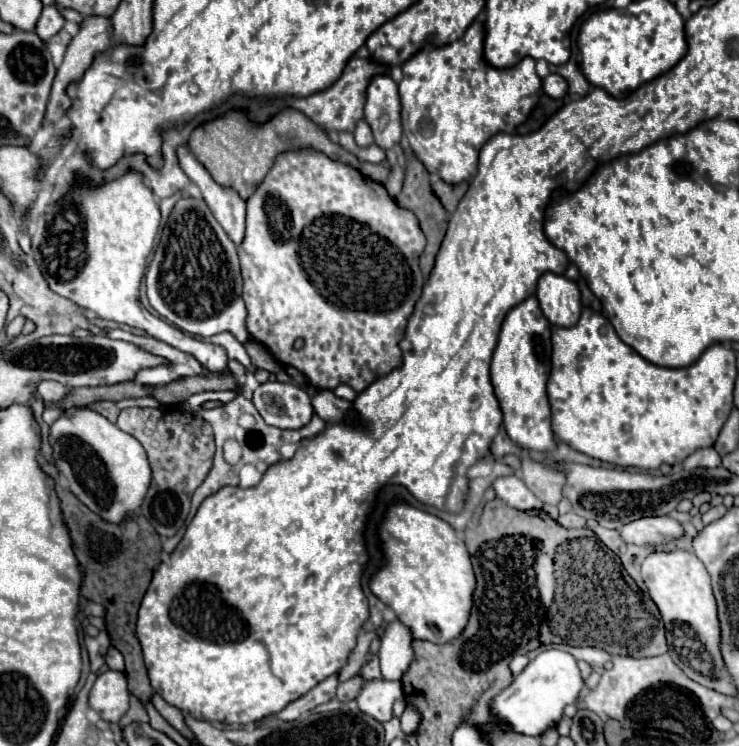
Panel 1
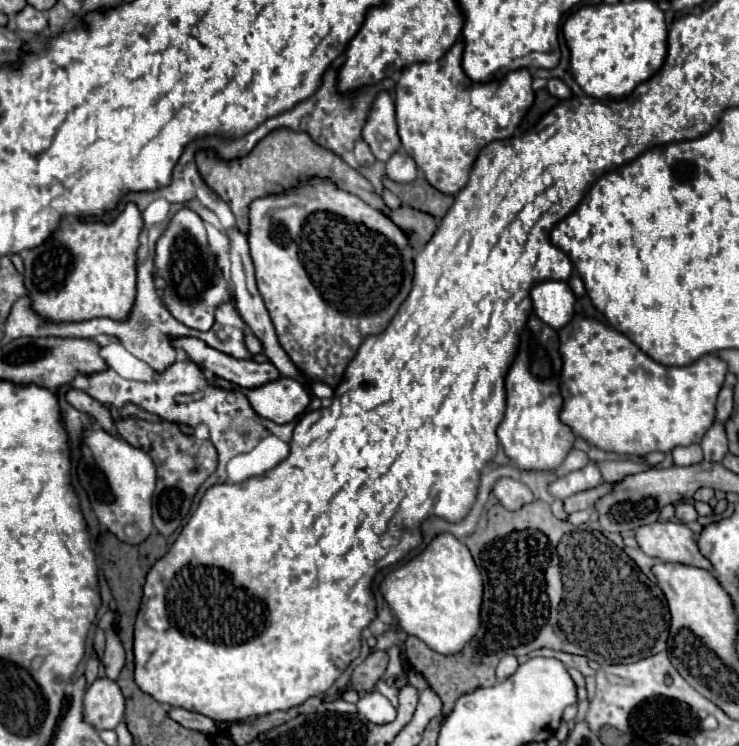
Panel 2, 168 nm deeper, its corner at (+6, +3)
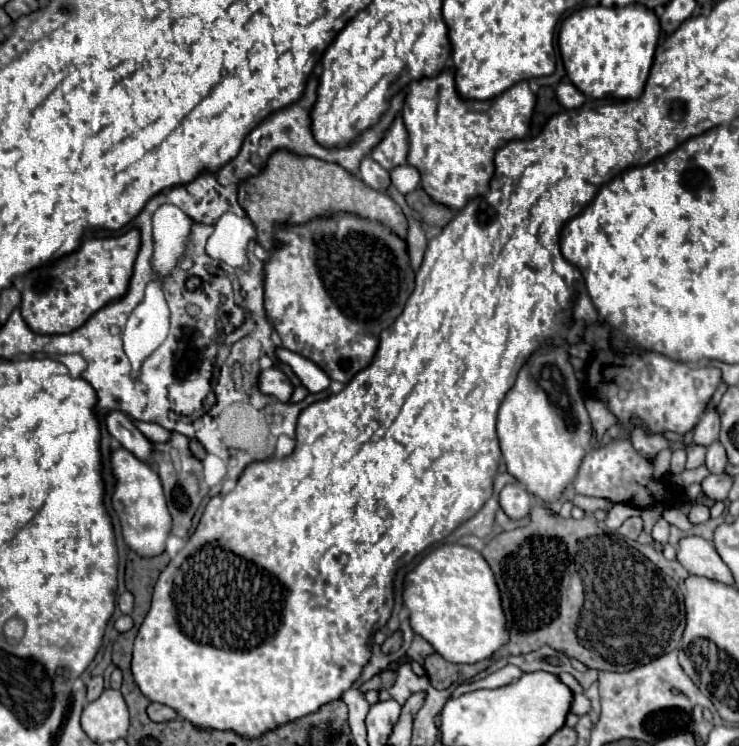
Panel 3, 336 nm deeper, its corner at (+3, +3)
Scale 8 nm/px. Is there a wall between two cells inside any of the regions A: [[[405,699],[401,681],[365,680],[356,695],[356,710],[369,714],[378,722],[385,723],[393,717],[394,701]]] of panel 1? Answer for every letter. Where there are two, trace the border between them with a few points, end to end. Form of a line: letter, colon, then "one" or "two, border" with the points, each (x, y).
A: one

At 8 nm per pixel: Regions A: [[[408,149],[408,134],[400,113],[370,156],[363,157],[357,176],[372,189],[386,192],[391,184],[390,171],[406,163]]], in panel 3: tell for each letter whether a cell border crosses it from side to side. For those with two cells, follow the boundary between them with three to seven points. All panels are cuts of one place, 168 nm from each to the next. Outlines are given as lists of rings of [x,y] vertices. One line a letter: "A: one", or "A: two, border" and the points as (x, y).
A: two, border (369, 156), (379, 163), (389, 172)

